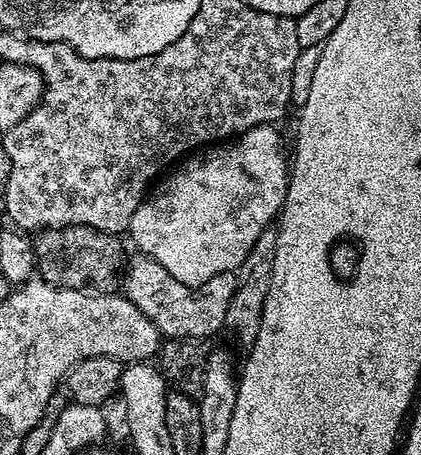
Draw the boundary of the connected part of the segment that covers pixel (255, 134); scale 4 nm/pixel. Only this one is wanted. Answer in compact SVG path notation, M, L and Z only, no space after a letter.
M273 125L257 126L229 140L207 145L205 148L197 151L197 154L199 153L198 158L190 156L181 164L175 165L173 169L157 183L157 186L159 185L158 191L156 191L154 195L151 193L149 196L143 197L142 203L136 208L136 212L132 212L132 220L130 221L128 234L129 237L134 237L134 242L138 245L137 249L141 251L141 253L147 254L149 258L154 258L156 264L160 264L160 268L172 272L172 276L176 276L176 280L180 280L180 284L184 284L185 286L204 286L209 284L216 276L237 271L238 265L244 260L244 256L248 256L248 252L252 252L252 244L256 244L256 240L260 240L260 232L267 230L275 219L281 215L282 206L286 203L286 189L290 183L288 150L287 147L286 150L282 147L282 138L274 130L277 129L275 129Z

